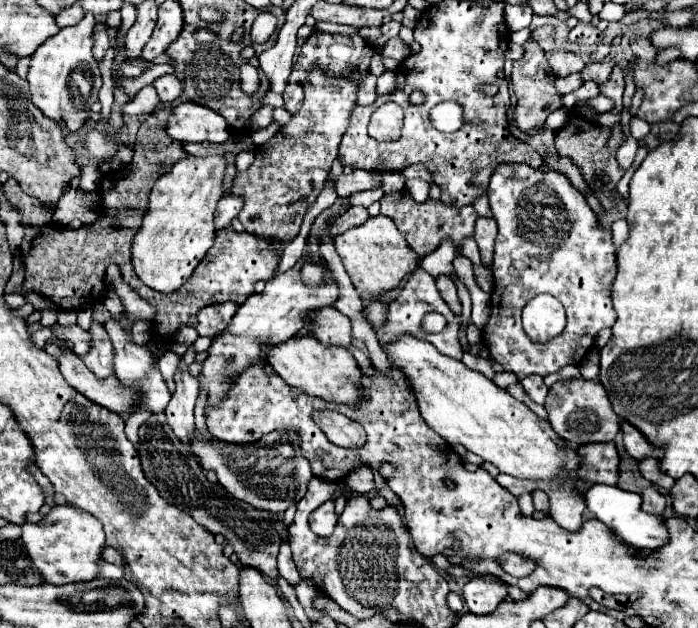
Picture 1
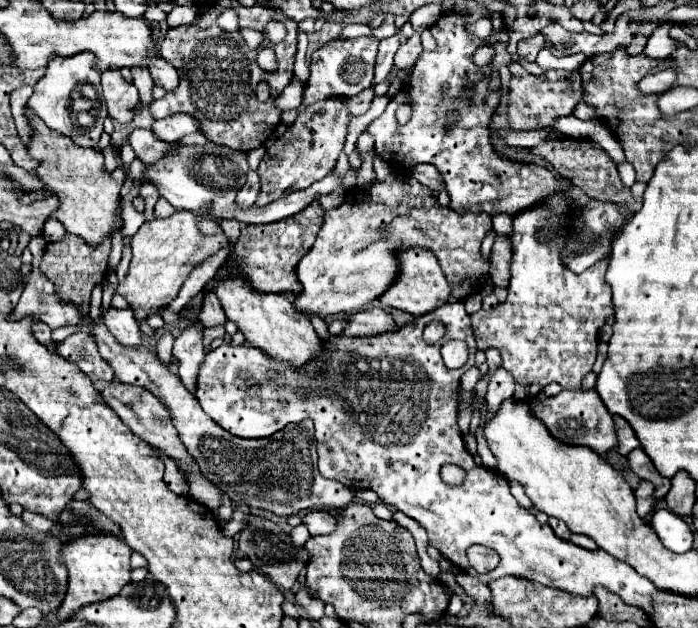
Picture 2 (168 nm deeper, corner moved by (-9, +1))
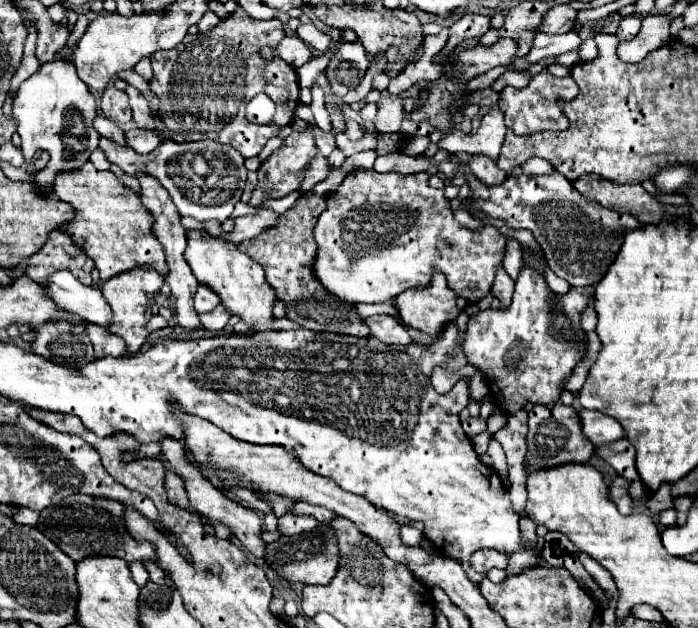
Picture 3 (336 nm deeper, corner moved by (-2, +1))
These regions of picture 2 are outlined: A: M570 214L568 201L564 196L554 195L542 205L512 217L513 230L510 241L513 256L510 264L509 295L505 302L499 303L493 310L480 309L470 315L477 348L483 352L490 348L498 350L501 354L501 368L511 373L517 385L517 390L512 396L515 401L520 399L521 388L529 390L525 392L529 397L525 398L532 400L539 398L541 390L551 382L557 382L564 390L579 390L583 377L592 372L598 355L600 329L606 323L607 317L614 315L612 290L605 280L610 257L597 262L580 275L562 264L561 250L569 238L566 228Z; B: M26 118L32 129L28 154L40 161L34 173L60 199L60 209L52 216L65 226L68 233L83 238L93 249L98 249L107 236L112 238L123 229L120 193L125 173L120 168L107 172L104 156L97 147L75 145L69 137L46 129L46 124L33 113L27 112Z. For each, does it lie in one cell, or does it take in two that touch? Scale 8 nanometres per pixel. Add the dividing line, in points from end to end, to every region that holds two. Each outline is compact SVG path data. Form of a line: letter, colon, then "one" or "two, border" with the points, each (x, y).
A: one
B: one

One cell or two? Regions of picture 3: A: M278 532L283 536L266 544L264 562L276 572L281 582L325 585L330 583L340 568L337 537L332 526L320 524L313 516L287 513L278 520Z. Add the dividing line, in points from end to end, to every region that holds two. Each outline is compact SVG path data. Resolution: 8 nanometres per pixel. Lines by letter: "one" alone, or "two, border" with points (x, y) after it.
A: two, border (319, 523), (310, 530), (301, 531), (293, 535), (283, 535)

